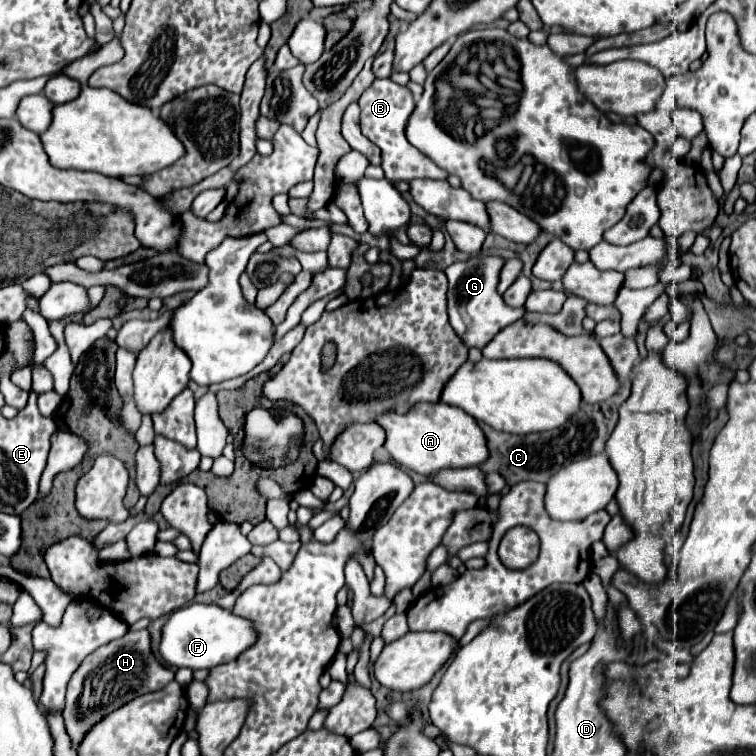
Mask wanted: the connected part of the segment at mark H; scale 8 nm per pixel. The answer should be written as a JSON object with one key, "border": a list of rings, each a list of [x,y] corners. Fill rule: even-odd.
{"border":[[[148,630],[126,632],[122,638],[96,648],[92,654],[84,658],[80,668],[72,674],[68,682],[68,690],[66,690],[66,706],[62,714],[64,714],[66,732],[72,740],[72,748],[78,752],[78,746],[88,734],[88,730],[96,722],[100,722],[104,716],[124,706],[126,702],[134,700],[136,696],[164,688],[164,684],[170,680],[174,680],[174,672],[154,658],[150,650]],[[98,666],[100,670],[96,670]],[[86,682],[88,682],[88,700],[80,700]]]}

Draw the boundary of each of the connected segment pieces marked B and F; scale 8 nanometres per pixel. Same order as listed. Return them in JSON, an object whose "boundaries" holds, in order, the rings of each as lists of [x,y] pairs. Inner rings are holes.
{"boundaries":[[[[376,78],[374,84],[370,84],[370,88],[366,88],[362,92],[362,96],[358,98],[358,106],[360,106],[362,134],[382,150],[382,168],[386,172],[386,180],[410,182],[414,178],[434,178],[434,180],[448,178],[446,170],[436,166],[426,154],[418,152],[404,136],[406,116],[410,116],[410,112],[414,108],[412,92],[406,86],[400,86],[400,84],[392,82],[390,78],[382,78],[382,80]]],[[[188,604],[170,614],[166,624],[162,626],[162,640],[158,652],[162,660],[172,668],[214,668],[216,664],[224,664],[240,656],[250,642],[254,642],[254,628],[250,628],[248,620],[234,616],[230,610],[218,608],[216,604]]]]}

